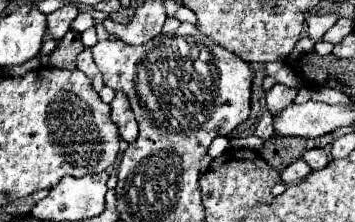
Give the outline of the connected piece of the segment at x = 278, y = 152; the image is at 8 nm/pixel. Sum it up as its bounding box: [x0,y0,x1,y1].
[260,134,334,170]

